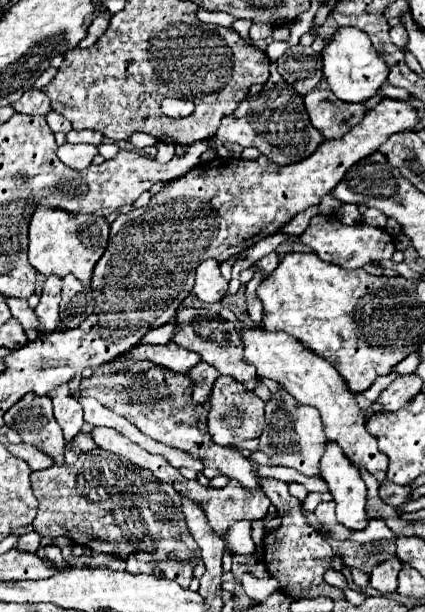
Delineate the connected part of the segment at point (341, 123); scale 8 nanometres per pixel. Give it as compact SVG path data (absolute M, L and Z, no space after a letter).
M311 90L305 94L303 102L309 120L327 140L341 138L341 134L347 134L367 114L365 104L341 102L331 90Z

